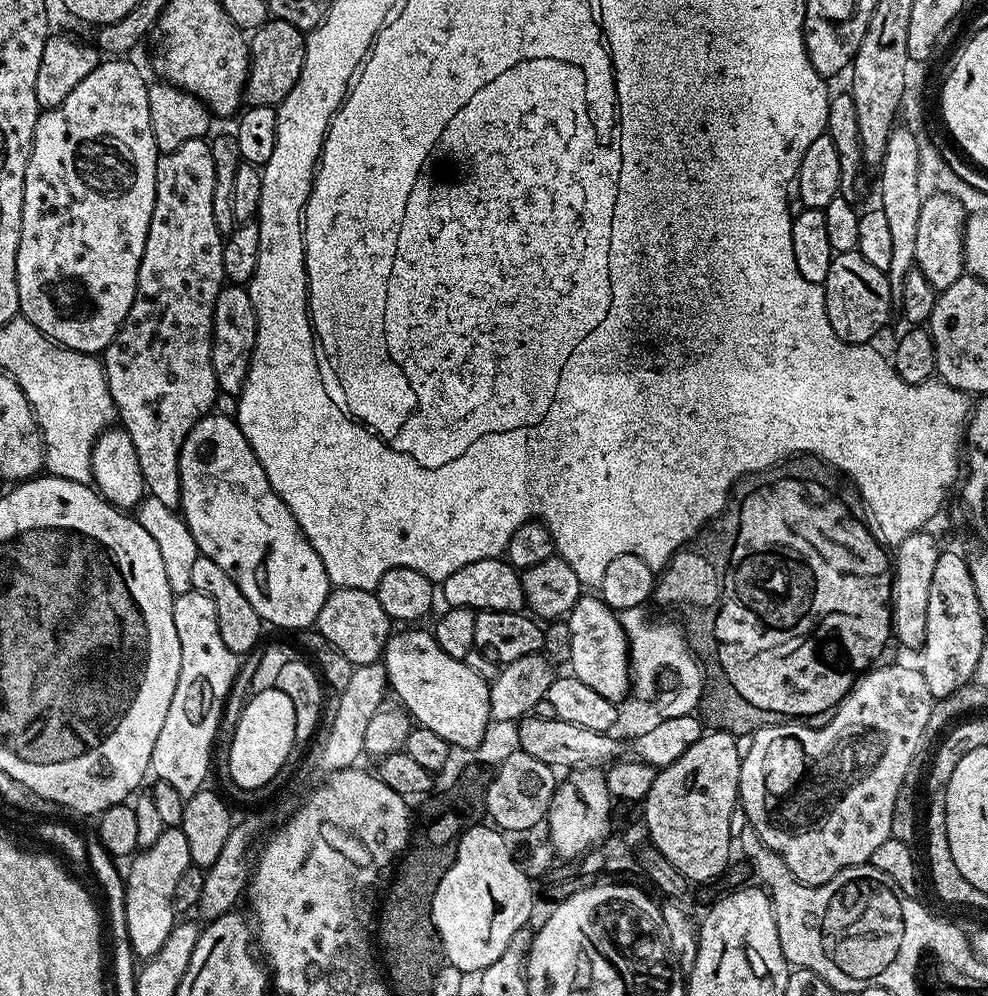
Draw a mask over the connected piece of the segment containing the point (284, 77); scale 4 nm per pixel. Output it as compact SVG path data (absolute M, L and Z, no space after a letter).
M270 18L267 23L253 31L249 39L249 67L248 78L245 84L245 101L249 107L254 105L279 107L286 96L290 94L297 85L298 78L302 74L302 65L305 62L305 33L298 30L296 26L286 22Z

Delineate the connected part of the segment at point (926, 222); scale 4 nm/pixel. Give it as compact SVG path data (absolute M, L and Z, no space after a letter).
M946 193L928 194L923 197L918 219L918 240L914 253L914 268L922 274L926 274L926 282L935 290L954 286L954 282L958 282L958 278L965 275L965 223L966 211L957 197Z

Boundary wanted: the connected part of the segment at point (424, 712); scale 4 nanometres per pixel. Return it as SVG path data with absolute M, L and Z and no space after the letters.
M412 626L409 632L393 631L384 647L382 667L388 675L391 691L396 696L409 716L421 728L434 730L449 745L475 749L483 738L483 732L490 723L487 703L480 702L475 708L468 696L460 692L480 692L486 688L486 681L463 660L450 658L442 646L438 646L431 631L419 632L419 627Z

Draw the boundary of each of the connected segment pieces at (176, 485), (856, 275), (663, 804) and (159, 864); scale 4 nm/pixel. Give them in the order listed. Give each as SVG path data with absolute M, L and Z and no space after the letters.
M204 138L191 140L185 142L183 146L178 146L178 150L165 152L157 159L154 210L150 218L150 230L146 234L146 246L142 250L142 262L138 266L138 282L136 283L134 302L130 306L130 314L126 314L124 324L118 330L118 334L102 353L102 363L110 390L110 398L114 398L119 423L124 431L130 434L130 442L134 442L134 454L138 454L138 466L144 479L147 495L158 498L158 502L174 509L180 507L180 447L182 442L186 438L186 434L190 434L192 427L203 416L209 415L216 406L218 389L214 378L214 366L212 365L212 323L214 322L216 299L225 283L224 267L222 266L223 249L224 237L221 236L218 226L214 226L214 158L212 157L212 145Z
M837 252L830 262L830 274L824 283L826 314L834 334L851 344L866 344L878 330L889 323L888 315L894 312L891 302L891 288L887 272L870 266L860 252Z
M708 730L700 735L698 742L694 742L694 746L690 746L690 750L686 750L686 754L682 754L682 758L678 758L674 762L670 762L670 766L659 769L654 778L654 786L650 786L648 795L642 801L644 807L644 819L642 824L646 829L647 839L650 844L657 848L666 859L671 862L690 882L696 880L712 880L724 867L728 864L728 855L731 854L732 848L734 852L734 828L732 832L732 815L738 812L738 797L740 794L740 761L742 759L742 744L737 737L731 732L722 732L719 730Z
M179 826L165 827L158 842L143 849L132 862L128 874L126 870L124 885L125 922L131 944L130 952L133 957L136 955L151 958L162 950L178 920L177 913L173 911L175 887L183 872L192 864L186 834Z

